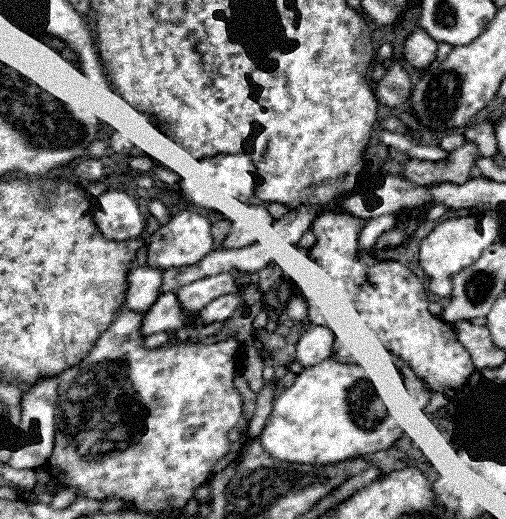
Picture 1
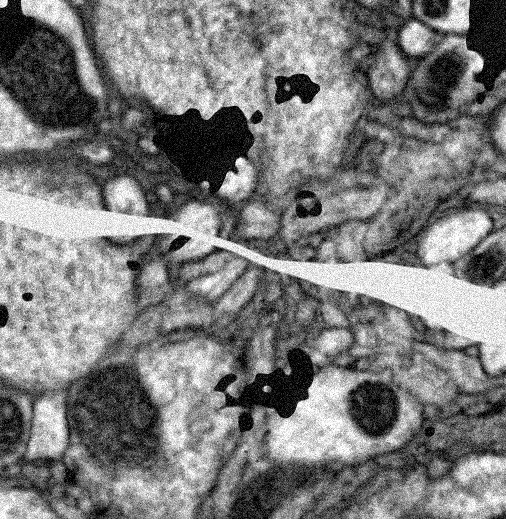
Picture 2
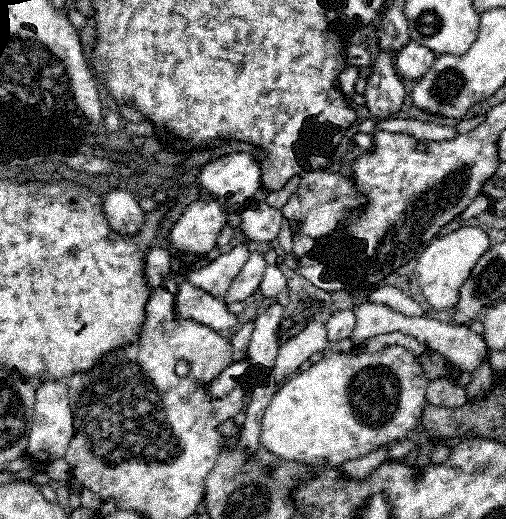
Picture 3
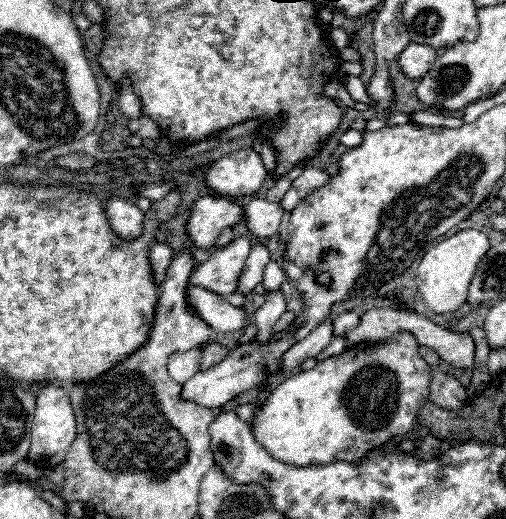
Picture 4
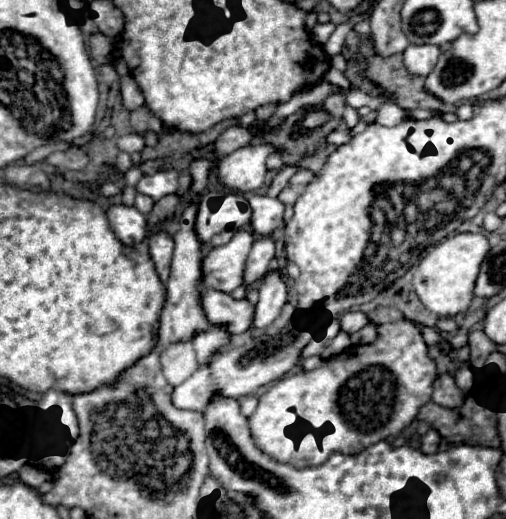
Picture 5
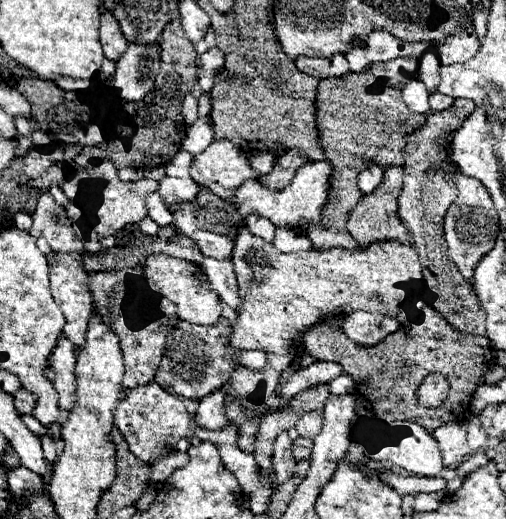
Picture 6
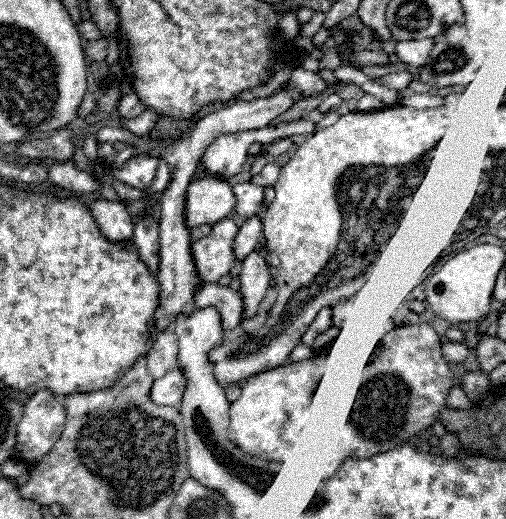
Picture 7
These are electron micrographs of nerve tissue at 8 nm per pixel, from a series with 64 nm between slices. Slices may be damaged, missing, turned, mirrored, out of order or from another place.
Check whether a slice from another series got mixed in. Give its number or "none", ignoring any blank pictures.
6

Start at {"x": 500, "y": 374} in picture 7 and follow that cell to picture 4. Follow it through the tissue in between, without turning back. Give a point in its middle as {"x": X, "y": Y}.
{"x": 499, "y": 362}

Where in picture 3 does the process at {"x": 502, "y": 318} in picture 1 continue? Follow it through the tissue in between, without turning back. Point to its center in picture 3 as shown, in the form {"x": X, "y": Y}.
{"x": 505, "y": 324}

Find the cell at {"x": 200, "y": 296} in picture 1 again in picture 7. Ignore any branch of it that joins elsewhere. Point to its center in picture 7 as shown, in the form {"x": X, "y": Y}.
{"x": 213, "y": 256}

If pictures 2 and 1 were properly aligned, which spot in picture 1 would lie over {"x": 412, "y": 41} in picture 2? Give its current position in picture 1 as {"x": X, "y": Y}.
{"x": 418, "y": 52}

